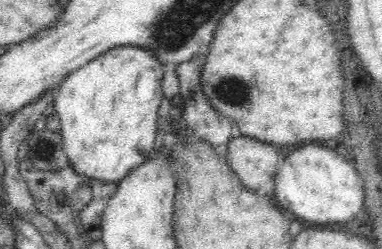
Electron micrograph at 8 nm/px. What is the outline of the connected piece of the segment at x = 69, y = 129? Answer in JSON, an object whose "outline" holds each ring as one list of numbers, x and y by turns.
{"outline":[[126,45,96,56,64,78,56,89,53,106,59,117,62,149,76,173,117,185,131,169,142,165,152,155,157,131,157,111,163,95,163,69,164,65,152,51]]}

